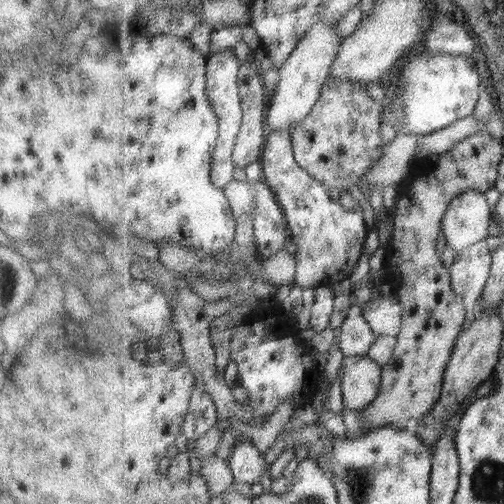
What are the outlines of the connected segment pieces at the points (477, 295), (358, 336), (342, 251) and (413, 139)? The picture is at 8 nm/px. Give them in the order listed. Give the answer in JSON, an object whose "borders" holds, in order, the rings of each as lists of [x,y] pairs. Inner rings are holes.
{"borders":[[[[481,241],[455,255],[450,273],[456,293],[463,297],[465,308],[478,316],[481,296],[492,273],[493,255],[487,242]]],[[[355,304],[348,310],[340,326],[339,349],[347,357],[369,355],[373,343],[378,337],[364,317],[361,306]]],[[[289,129],[273,131],[268,135],[259,162],[266,178],[265,182],[275,191],[278,202],[283,207],[290,239],[298,245],[295,285],[297,284],[302,289],[316,289],[322,286],[332,287],[337,282],[341,282],[341,280],[350,279],[353,269],[357,266],[357,261],[363,255],[365,238],[367,238],[367,234],[372,229],[367,226],[358,203],[356,203],[354,210],[345,210],[338,201],[333,202],[333,198],[329,196],[330,188],[325,183],[313,178],[308,173],[308,170],[305,170],[297,162],[296,154],[293,153],[293,139]]],[[[401,133],[396,135],[395,141],[385,146],[381,160],[375,162],[365,174],[366,186],[361,187],[361,192],[367,199],[375,189],[398,184],[409,174],[409,163],[415,157],[419,138],[419,135]]]]}

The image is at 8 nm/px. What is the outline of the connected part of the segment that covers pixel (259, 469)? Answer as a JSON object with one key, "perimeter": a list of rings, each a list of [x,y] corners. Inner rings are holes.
{"perimeter":[[[239,439],[236,442],[231,458],[227,459],[233,471],[236,482],[247,482],[257,484],[263,476],[263,472],[268,472],[270,465],[265,462],[265,456],[251,442]]]}

